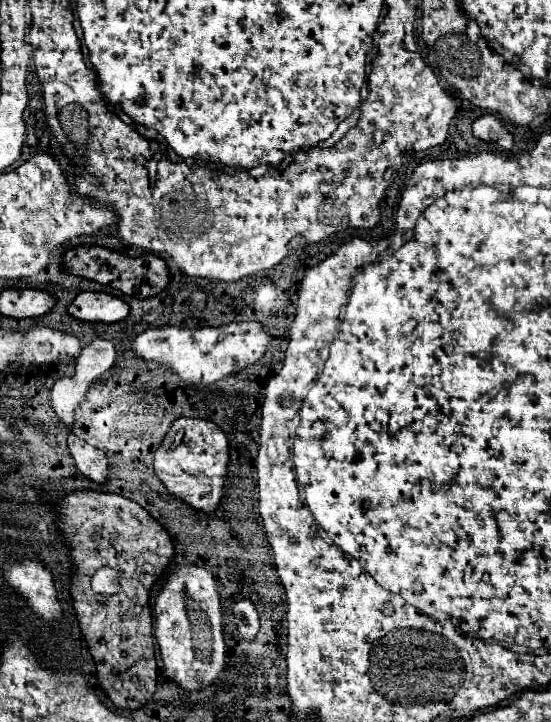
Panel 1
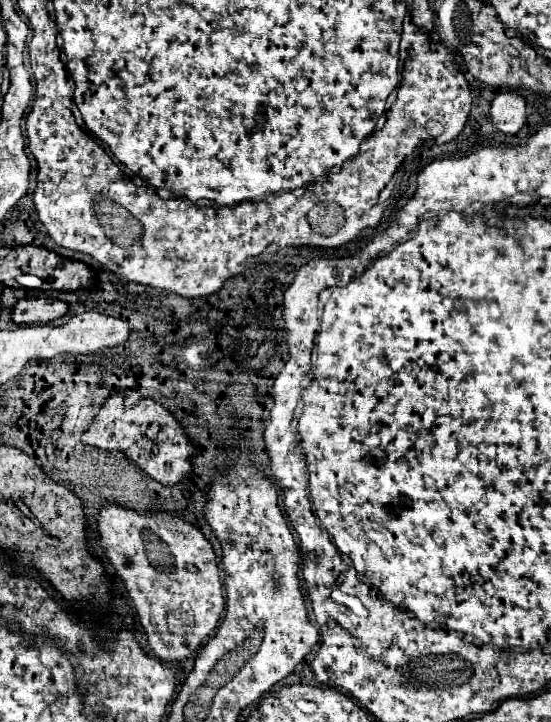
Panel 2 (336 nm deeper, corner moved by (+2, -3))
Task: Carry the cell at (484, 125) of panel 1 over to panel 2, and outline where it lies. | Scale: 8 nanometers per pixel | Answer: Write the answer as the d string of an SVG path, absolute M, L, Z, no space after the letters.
M502 91L492 101L492 123L504 135L516 135L526 121L526 99L514 91Z

